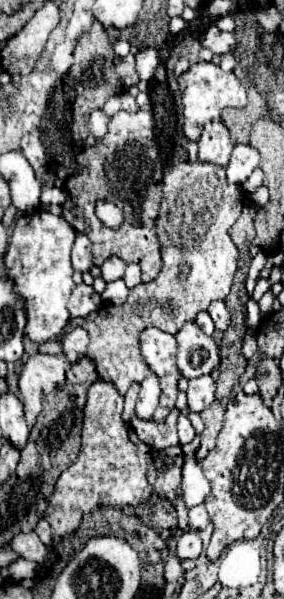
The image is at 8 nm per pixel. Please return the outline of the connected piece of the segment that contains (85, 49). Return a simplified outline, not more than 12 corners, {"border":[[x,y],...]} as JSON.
{"border":[[101,23],[77,41],[71,137],[89,115],[139,83],[135,57],[115,55]]}

